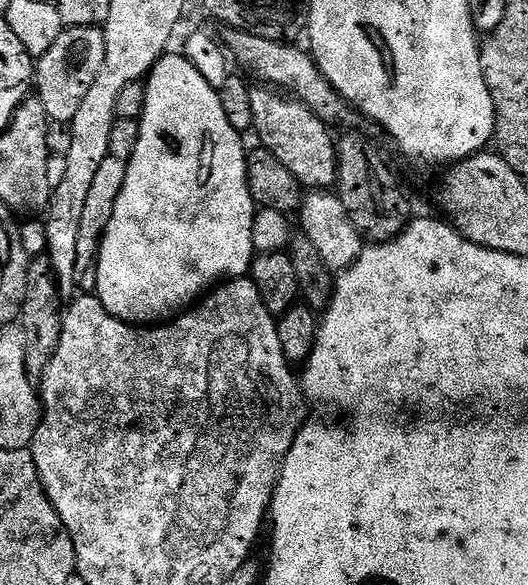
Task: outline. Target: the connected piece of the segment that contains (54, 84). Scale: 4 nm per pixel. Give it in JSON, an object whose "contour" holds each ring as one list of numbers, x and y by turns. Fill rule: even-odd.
{"contour":[[100,27,66,28,59,34,55,46,35,64,35,96,43,102,43,110,47,110,50,121,68,124,75,118,83,98,91,91,95,78,99,78,106,58,107,42]]}

